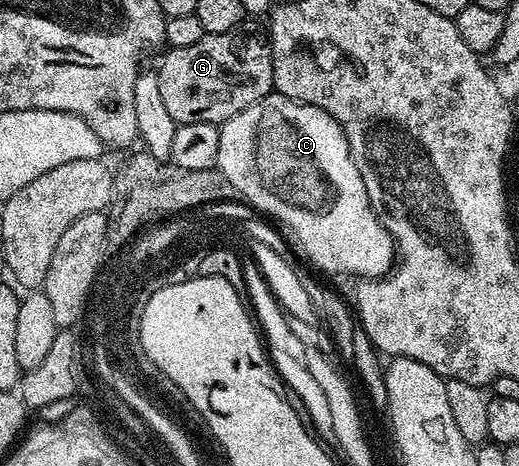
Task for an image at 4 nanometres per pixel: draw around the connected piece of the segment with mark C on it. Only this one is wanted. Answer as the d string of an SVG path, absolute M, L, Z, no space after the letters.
M273 93L234 113L234 117L219 124L219 129L216 167L224 174L226 183L242 193L246 204L260 215L277 219L294 243L296 238L295 246L302 255L304 250L303 258L317 272L378 279L392 270L398 258L392 234L382 226L370 205L366 185L362 185L362 173L358 173L358 165L352 160L348 139L330 113Z

